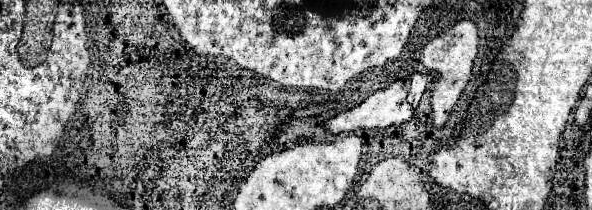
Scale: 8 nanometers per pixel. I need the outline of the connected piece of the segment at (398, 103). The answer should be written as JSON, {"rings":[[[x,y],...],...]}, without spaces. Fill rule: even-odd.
{"rings":[[[413,73],[409,79],[403,79],[403,81],[399,79],[399,81],[391,83],[389,87],[385,87],[383,91],[375,91],[373,95],[369,95],[361,105],[327,119],[323,123],[323,127],[325,127],[325,131],[329,131],[333,135],[341,135],[341,133],[351,133],[357,129],[385,129],[395,123],[405,123],[407,119],[413,117],[413,111],[419,105],[421,95],[431,79],[433,79],[431,75],[421,75],[421,73]]]}

